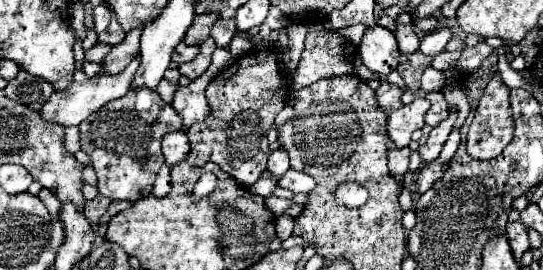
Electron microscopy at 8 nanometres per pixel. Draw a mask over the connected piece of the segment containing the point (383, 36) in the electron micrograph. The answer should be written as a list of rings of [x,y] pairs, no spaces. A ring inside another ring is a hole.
[[[382,26],[368,28],[358,50],[362,56],[362,64],[368,66],[374,74],[390,74],[400,64],[398,42],[394,34]]]

